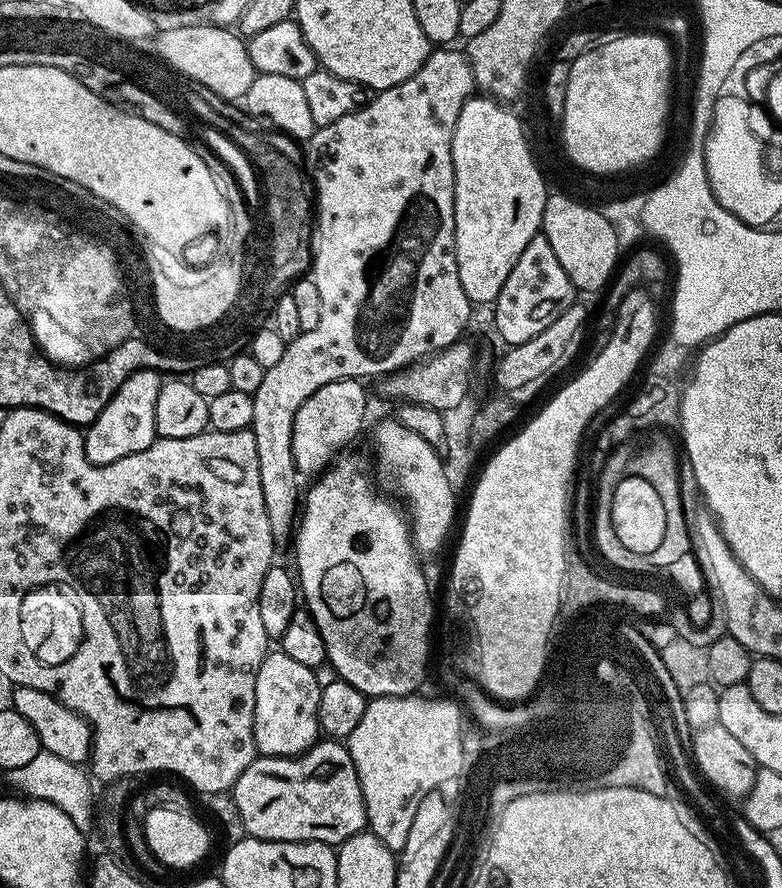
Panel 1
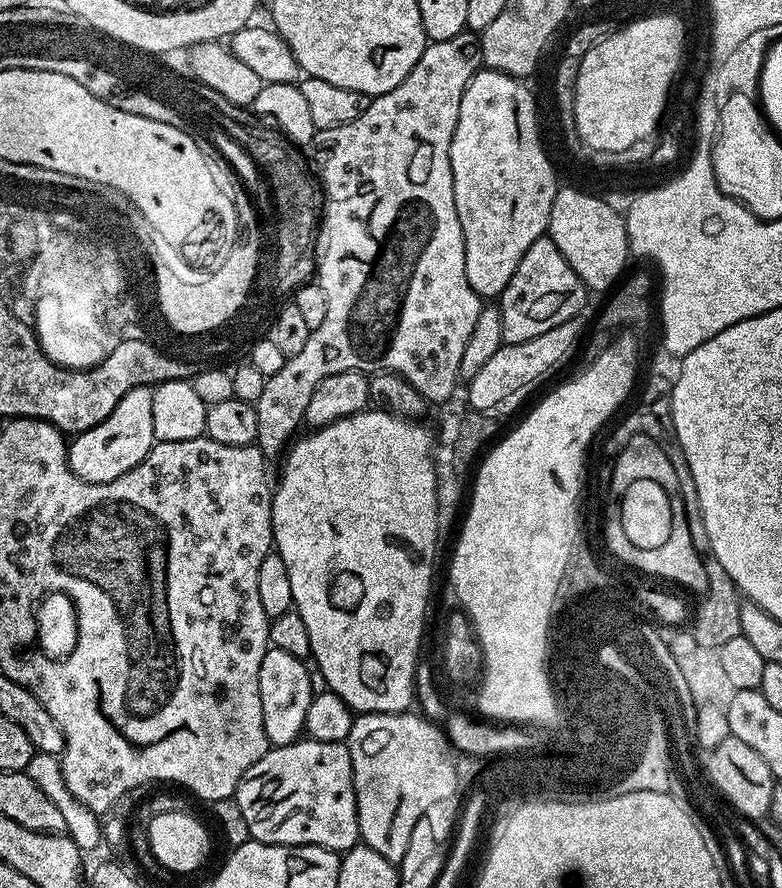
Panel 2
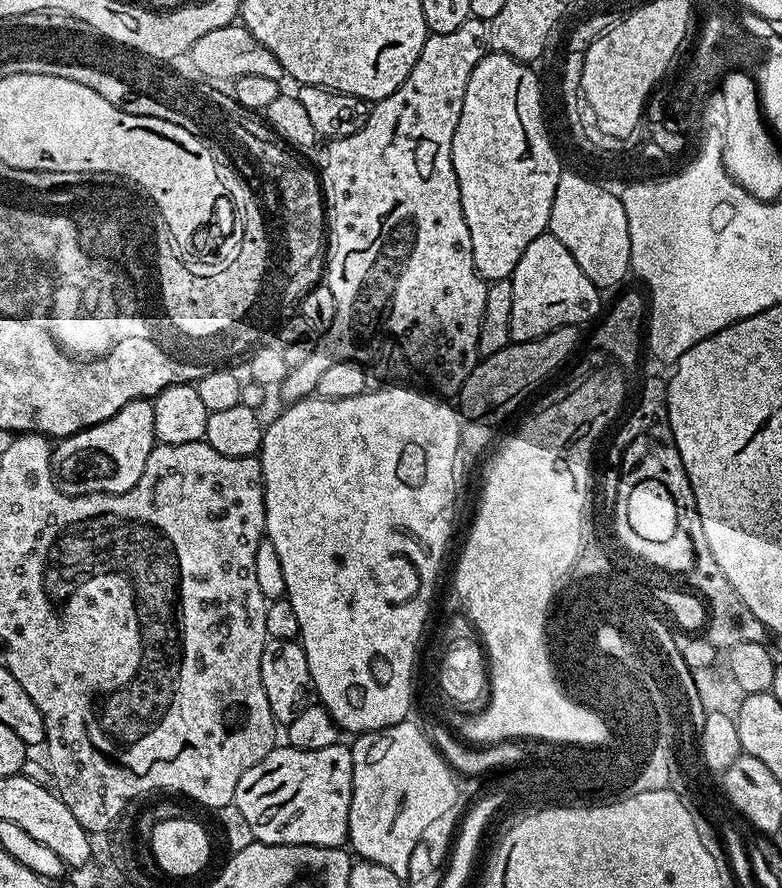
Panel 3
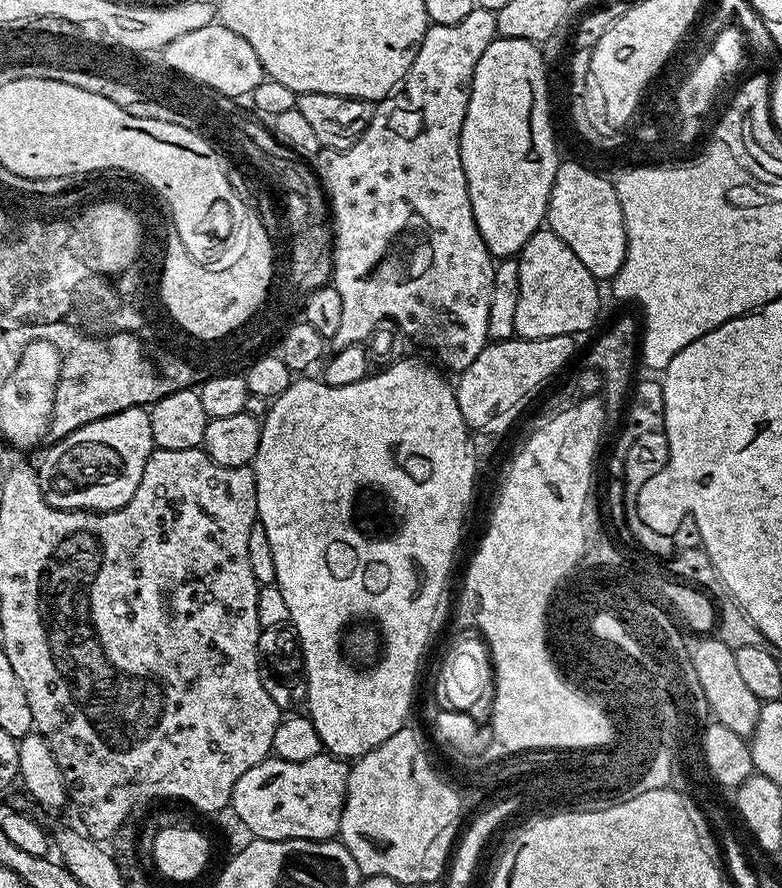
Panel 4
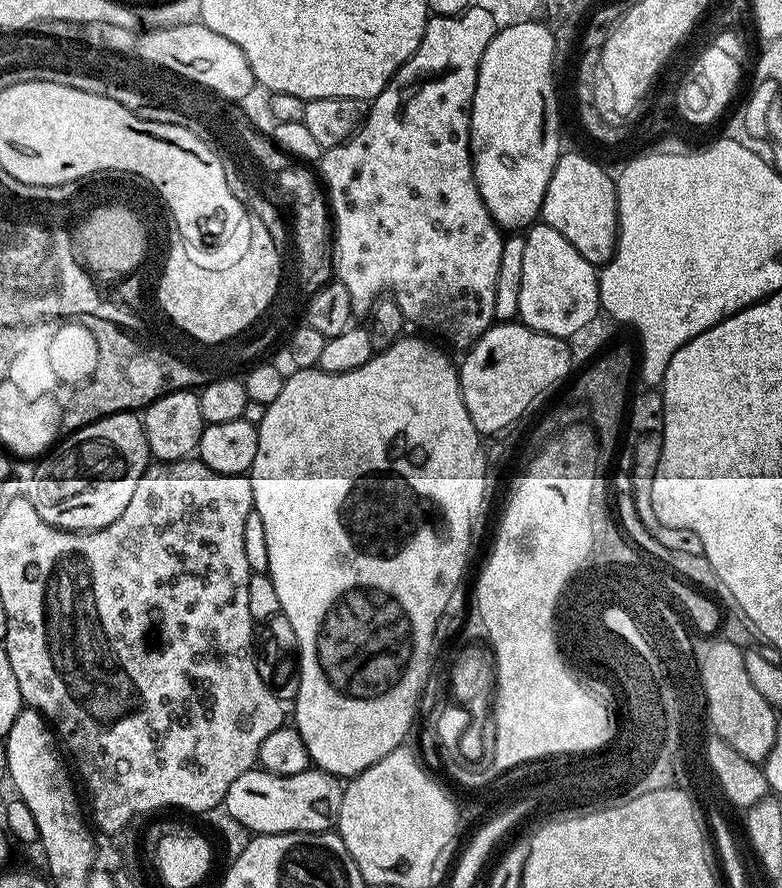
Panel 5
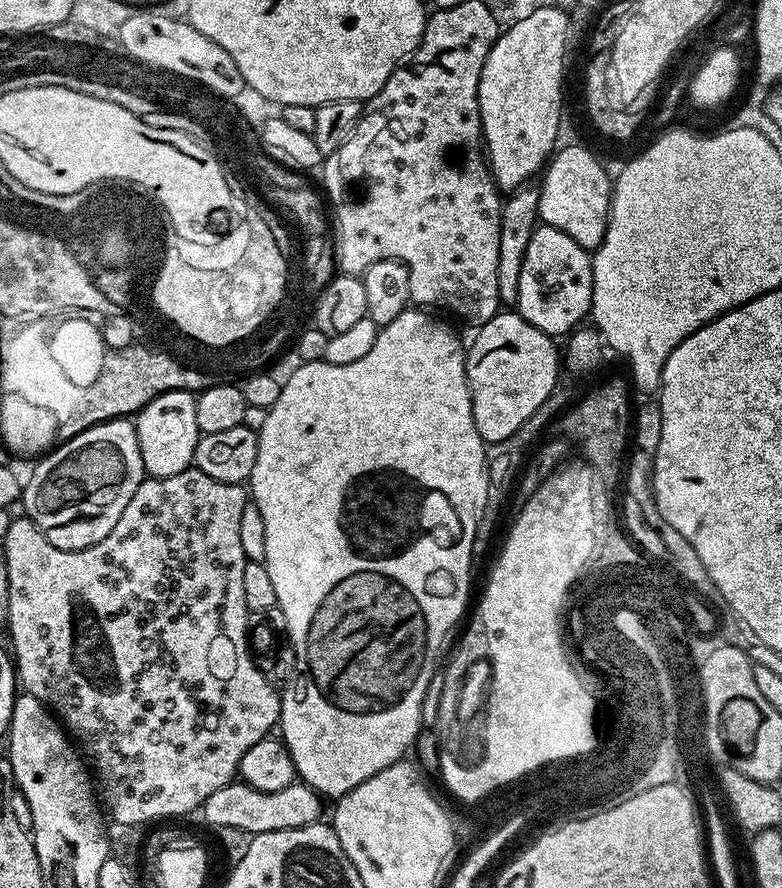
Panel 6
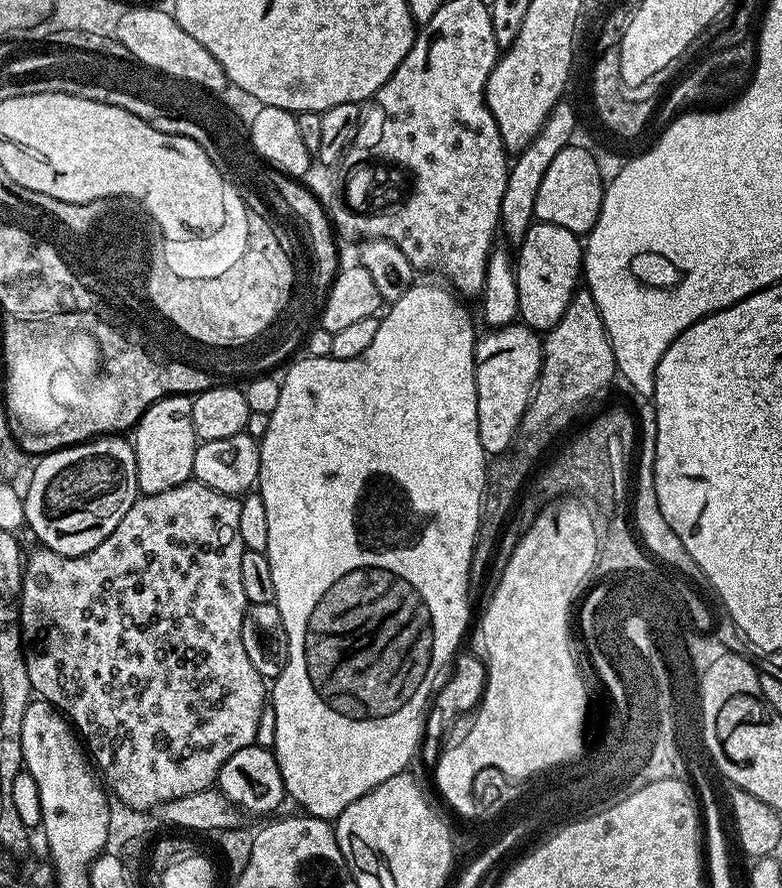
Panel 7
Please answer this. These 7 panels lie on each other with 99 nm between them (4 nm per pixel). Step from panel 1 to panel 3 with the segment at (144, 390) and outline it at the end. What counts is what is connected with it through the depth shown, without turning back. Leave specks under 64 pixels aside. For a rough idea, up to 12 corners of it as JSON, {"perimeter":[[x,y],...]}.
{"perimeter":[[152,400],[63,437],[68,496],[125,492],[156,443]]}

